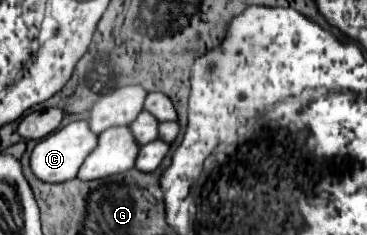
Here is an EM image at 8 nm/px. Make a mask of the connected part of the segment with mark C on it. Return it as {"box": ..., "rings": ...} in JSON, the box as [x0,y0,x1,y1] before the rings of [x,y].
{"box":[30,120,98,184],"rings":[[[84,120],[70,122],[68,126],[54,130],[52,134],[48,134],[46,138],[42,138],[36,144],[36,148],[30,154],[30,168],[38,180],[48,182],[48,184],[72,180],[72,178],[76,178],[78,168],[82,166],[84,158],[94,150],[96,140],[98,140],[98,136],[94,132],[90,132],[88,122],[84,122]]]}

